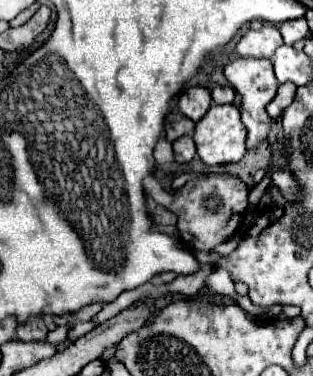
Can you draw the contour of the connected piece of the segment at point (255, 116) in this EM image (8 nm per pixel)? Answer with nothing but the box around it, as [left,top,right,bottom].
[225,59,279,149]

